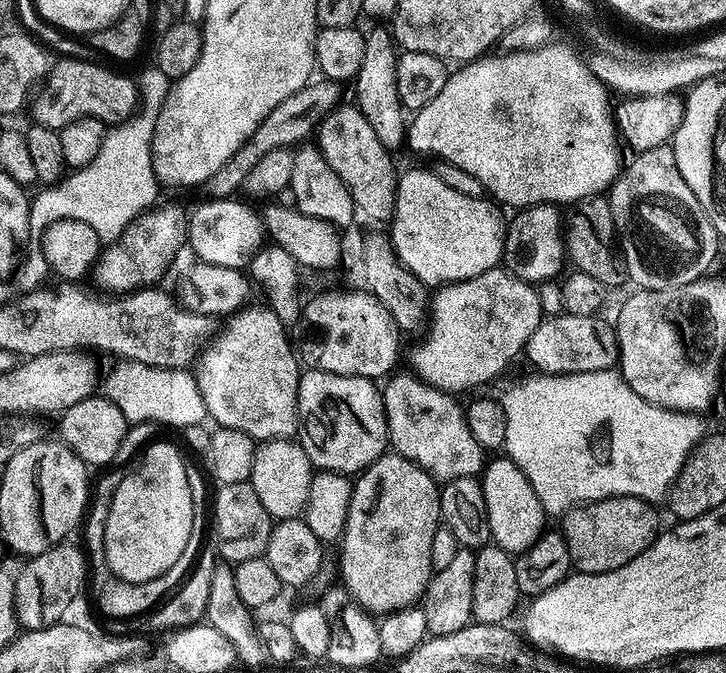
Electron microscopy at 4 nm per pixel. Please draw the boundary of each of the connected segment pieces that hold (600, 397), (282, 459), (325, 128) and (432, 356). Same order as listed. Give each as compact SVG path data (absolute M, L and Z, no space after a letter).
M594 370L569 376L532 374L529 380L510 385L502 395L502 403L506 414L503 451L520 467L522 474L526 474L545 513L552 515L553 512L556 518L579 505L618 496L645 502L663 501L686 458L705 435L699 415L675 412L646 402L630 390L616 370Z
M291 439L270 440L261 443L255 449L252 458L251 485L258 502L273 521L283 522L299 517L306 506L306 498L310 494L314 469L308 461L307 454L299 443Z
M341 103L320 120L320 129L315 129L315 147L320 159L344 184L352 199L351 219L360 224L380 224L392 215L396 204L397 175L392 174L389 149L384 148L370 124L363 118L355 103Z
M503 267L491 268L461 284L445 287L431 297L430 325L426 330L428 338L412 356L412 364L416 367L415 375L431 388L449 394L476 388L479 384L488 384L516 355L519 357L523 353L530 334L534 334L541 319L537 289Z

